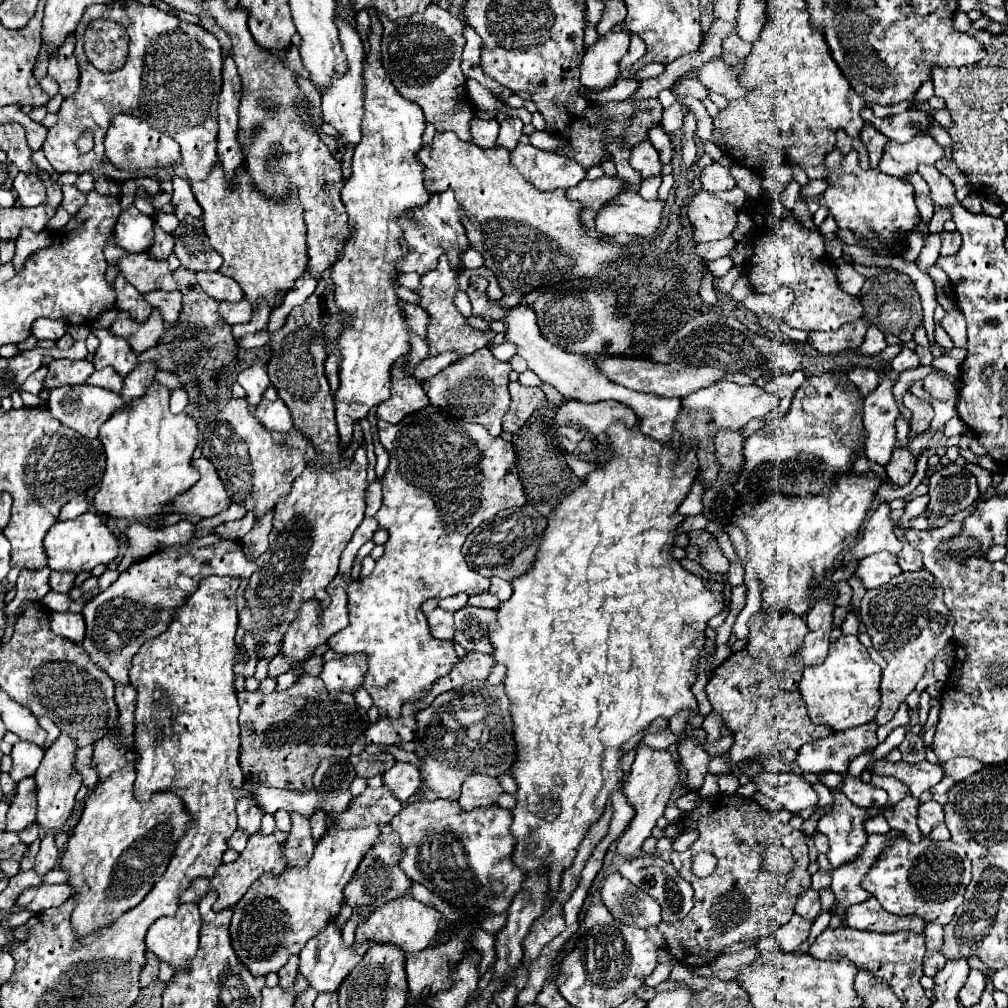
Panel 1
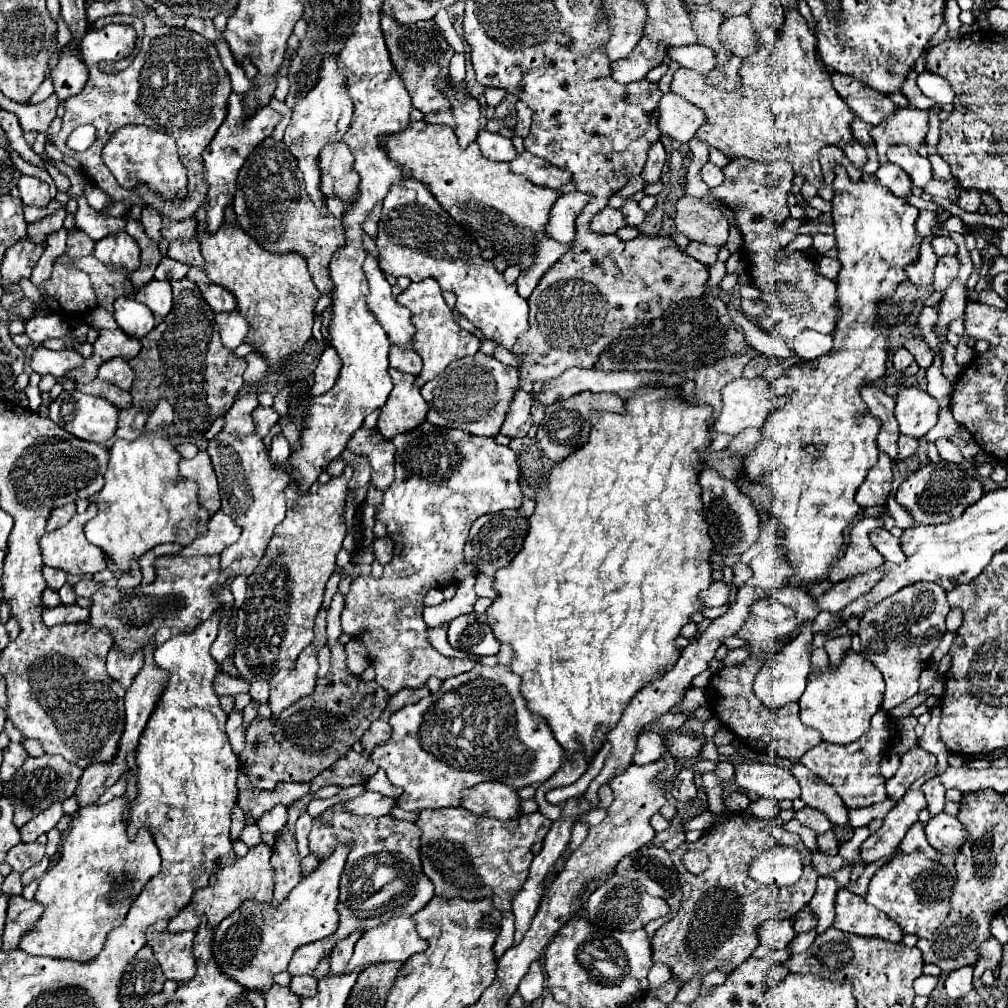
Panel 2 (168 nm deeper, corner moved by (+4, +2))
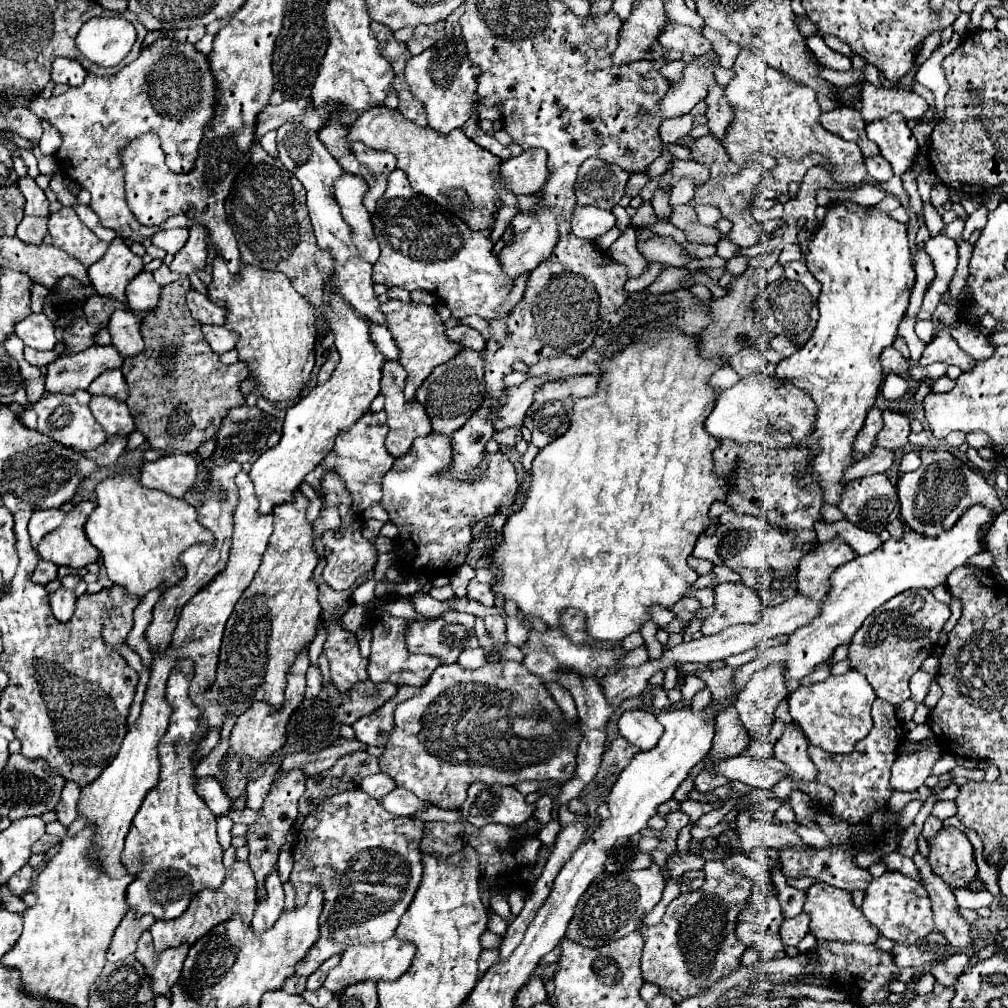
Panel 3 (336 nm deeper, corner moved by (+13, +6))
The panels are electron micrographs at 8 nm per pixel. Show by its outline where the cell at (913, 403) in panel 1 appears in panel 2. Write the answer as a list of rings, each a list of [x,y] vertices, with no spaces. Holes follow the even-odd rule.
[[[902,437],[898,439],[898,455],[896,455],[896,463],[908,459],[910,455],[914,455],[918,449],[918,439],[912,439],[912,437]]]

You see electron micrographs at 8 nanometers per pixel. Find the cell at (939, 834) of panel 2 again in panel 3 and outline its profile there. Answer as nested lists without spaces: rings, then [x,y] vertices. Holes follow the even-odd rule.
[[[943,827],[935,837],[929,837],[927,843],[933,871],[951,887],[967,887],[977,873],[973,845],[969,839],[955,827]]]

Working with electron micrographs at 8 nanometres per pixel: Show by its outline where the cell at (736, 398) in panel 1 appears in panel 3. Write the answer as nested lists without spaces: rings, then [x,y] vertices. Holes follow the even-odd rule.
[[[763,373],[743,377],[733,387],[719,393],[711,415],[705,419],[705,429],[715,439],[733,439],[737,443],[757,441],[765,447],[783,449],[773,441],[775,431],[789,431],[793,445],[797,445],[811,429],[815,421],[813,399],[791,381],[777,381]]]

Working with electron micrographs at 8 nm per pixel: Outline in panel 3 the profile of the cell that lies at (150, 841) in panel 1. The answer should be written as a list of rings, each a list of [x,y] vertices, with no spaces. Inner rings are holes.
[[[89,823],[81,833],[73,837],[63,837],[61,849],[37,877],[35,883],[35,897],[37,903],[33,907],[27,907],[23,911],[23,933],[13,945],[9,953],[1,959],[3,965],[17,967],[21,971],[21,977],[25,981],[25,989],[33,995],[39,997],[51,997],[55,1001],[63,1003],[73,1003],[77,1007],[87,1007],[87,993],[89,987],[95,983],[99,977],[103,965],[105,965],[105,955],[111,945],[113,933],[121,919],[127,913],[127,903],[125,903],[125,891],[129,883],[135,879],[135,875],[125,875],[121,879],[111,879],[105,875],[105,869],[99,859],[91,859],[91,853],[95,853],[99,847],[95,845],[95,825]]]

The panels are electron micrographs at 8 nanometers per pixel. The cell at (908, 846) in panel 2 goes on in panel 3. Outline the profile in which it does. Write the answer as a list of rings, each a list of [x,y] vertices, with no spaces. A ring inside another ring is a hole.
[[[917,851],[913,855],[913,863],[919,869],[919,875],[921,875],[925,889],[929,889],[937,929],[947,937],[947,941],[953,949],[963,951],[971,943],[971,925],[959,915],[955,895],[951,893],[949,885],[945,885],[939,877],[933,875],[933,871],[931,871],[933,867],[929,865],[927,857],[921,855],[921,851]]]

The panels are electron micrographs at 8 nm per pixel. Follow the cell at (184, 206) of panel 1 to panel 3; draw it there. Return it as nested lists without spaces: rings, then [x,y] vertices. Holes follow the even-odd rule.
[[[171,229],[171,231],[159,231],[159,233],[155,233],[151,237],[151,241],[153,241],[155,247],[161,247],[167,253],[175,255],[185,245],[187,237],[189,237],[189,233],[185,229]]]

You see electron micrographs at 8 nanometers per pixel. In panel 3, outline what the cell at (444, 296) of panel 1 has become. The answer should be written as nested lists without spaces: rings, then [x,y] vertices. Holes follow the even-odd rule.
[[[389,299],[381,305],[381,311],[385,313],[387,323],[389,323],[389,331],[393,333],[393,339],[395,339],[397,347],[401,349],[399,363],[407,371],[405,399],[411,401],[415,397],[417,385],[421,385],[437,365],[453,359],[463,349],[463,345],[459,341],[449,341],[449,337],[445,335],[445,323],[433,305],[415,303],[415,301],[405,303],[399,299]]]

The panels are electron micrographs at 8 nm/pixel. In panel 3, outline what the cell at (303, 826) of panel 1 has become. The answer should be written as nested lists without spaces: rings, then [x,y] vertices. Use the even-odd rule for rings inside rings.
[[[273,871],[269,873],[269,877],[265,877],[265,899],[261,899],[257,903],[257,909],[255,909],[255,917],[251,921],[253,929],[257,933],[269,929],[277,917],[283,913],[283,901],[285,901],[285,895],[283,895],[283,883],[279,879],[279,873]]]

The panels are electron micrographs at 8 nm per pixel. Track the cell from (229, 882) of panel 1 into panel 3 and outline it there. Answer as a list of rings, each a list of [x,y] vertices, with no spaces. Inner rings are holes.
[[[235,861],[231,865],[231,873],[225,877],[225,881],[219,889],[203,889],[201,893],[197,893],[197,897],[193,897],[193,901],[189,903],[189,907],[185,909],[185,913],[181,917],[171,919],[171,921],[153,923],[151,935],[153,935],[155,949],[163,951],[167,947],[181,945],[181,943],[193,945],[199,937],[203,937],[217,923],[231,917],[235,911],[239,911],[243,921],[249,923],[251,917],[253,917],[255,905],[257,905],[257,881],[253,877],[253,869],[251,869],[249,861]]]

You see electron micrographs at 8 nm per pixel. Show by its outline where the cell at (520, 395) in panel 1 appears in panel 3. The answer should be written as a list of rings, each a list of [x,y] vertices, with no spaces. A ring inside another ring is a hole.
[[[511,427],[511,429],[501,429],[501,433],[493,433],[493,439],[499,443],[499,445],[515,445],[517,441],[521,441],[523,437],[521,437],[521,429],[515,429],[515,427]]]

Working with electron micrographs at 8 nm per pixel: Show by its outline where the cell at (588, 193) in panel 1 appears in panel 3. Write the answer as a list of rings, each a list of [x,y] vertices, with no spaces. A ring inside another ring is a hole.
[[[543,207],[539,211],[533,213],[517,213],[511,221],[513,229],[515,229],[515,243],[509,247],[503,247],[503,251],[499,253],[499,261],[503,265],[503,271],[511,277],[517,279],[517,275],[521,273],[531,273],[541,261],[545,261],[553,247],[559,241],[559,229],[557,229],[557,217],[553,213],[553,209]]]

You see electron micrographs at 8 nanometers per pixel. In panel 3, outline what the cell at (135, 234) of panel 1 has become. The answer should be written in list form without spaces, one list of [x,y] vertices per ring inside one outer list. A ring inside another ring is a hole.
[[[115,237],[101,261],[89,267],[89,277],[99,295],[109,295],[125,301],[127,283],[143,271],[143,259],[131,253],[121,237]]]

